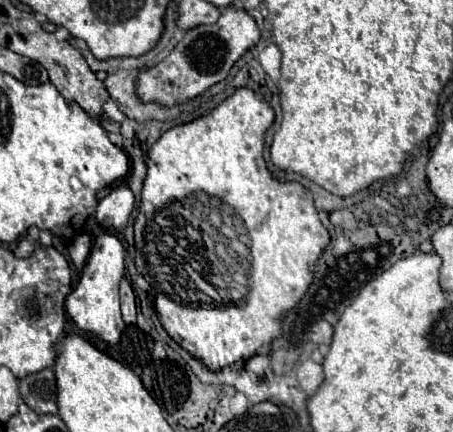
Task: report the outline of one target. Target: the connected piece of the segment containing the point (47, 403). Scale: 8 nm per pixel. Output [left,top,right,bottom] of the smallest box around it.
[21,367,57,415]

